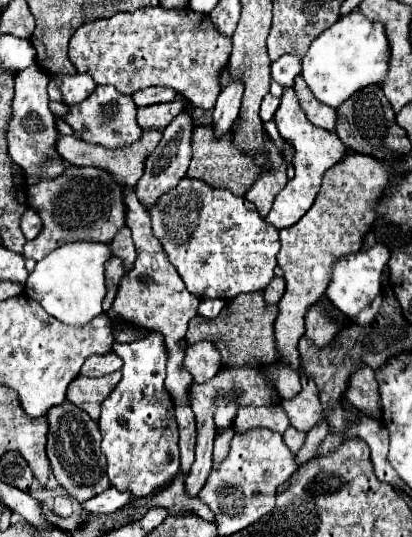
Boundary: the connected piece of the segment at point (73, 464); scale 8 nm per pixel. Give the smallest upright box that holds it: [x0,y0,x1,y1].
[47,401,111,503]

